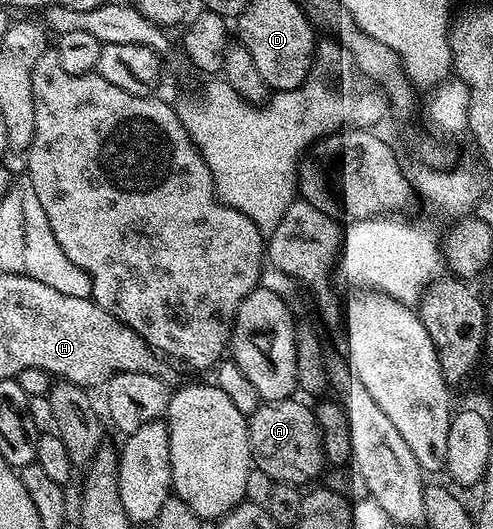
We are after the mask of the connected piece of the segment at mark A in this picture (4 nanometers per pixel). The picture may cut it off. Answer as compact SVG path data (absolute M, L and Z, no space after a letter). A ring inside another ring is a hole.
M298 399L261 402L253 415L247 416L248 440L252 446L255 470L269 475L273 483L305 485L311 479L319 480L326 467L316 412L311 406L308 408L306 404L299 403Z

